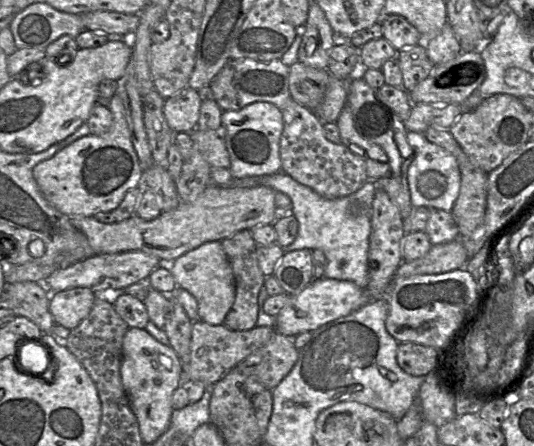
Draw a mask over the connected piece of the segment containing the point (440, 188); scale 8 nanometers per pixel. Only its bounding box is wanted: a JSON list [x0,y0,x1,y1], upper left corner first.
[406,131,461,212]

